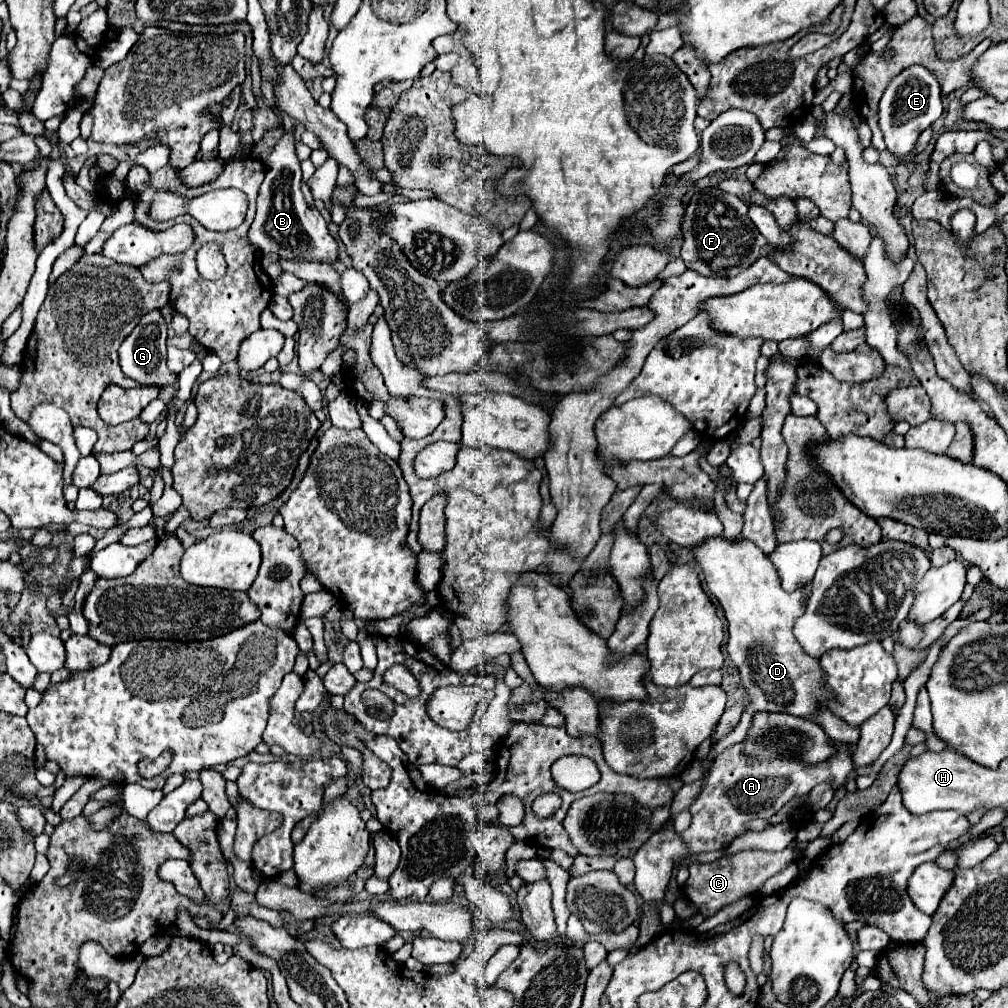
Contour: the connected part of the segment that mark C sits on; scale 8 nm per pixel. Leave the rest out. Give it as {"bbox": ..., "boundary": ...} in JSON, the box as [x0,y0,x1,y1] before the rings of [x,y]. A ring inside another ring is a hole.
{"bbox":[682,843,794,917],"boundary":[[[790,843],[784,851],[768,853],[768,851],[740,851],[736,855],[726,855],[712,863],[690,863],[690,877],[682,887],[684,895],[698,907],[704,917],[712,917],[722,907],[732,905],[748,895],[754,895],[762,889],[762,885],[786,869],[794,861],[794,843]]]}

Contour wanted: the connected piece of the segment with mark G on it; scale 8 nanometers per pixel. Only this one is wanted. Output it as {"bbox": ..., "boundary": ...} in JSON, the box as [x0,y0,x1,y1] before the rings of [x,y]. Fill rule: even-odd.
{"bbox":[120,309,176,387],"boundary":[[[154,309],[140,319],[140,325],[120,345],[120,367],[124,375],[142,385],[154,385],[154,387],[166,387],[174,383],[176,373],[172,373],[166,367],[166,329],[168,329],[166,319],[160,313],[160,309]]]}

